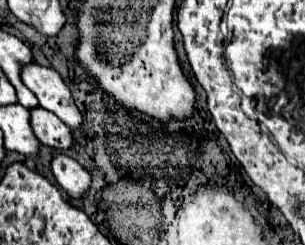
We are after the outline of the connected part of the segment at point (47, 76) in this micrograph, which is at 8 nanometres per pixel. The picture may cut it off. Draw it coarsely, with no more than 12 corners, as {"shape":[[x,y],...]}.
{"shape":[[33,63],[21,79],[67,127],[83,117],[55,69]]}

